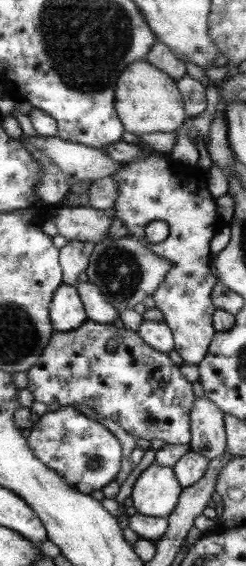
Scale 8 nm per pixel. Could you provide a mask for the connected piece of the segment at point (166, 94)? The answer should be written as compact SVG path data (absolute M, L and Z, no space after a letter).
M135 61L118 80L119 89L115 89L114 97L119 97L119 101L114 101L114 105L119 105L118 116L123 117L123 125L127 125L129 133L139 137L146 133L175 132L189 118L177 81L149 61Z

